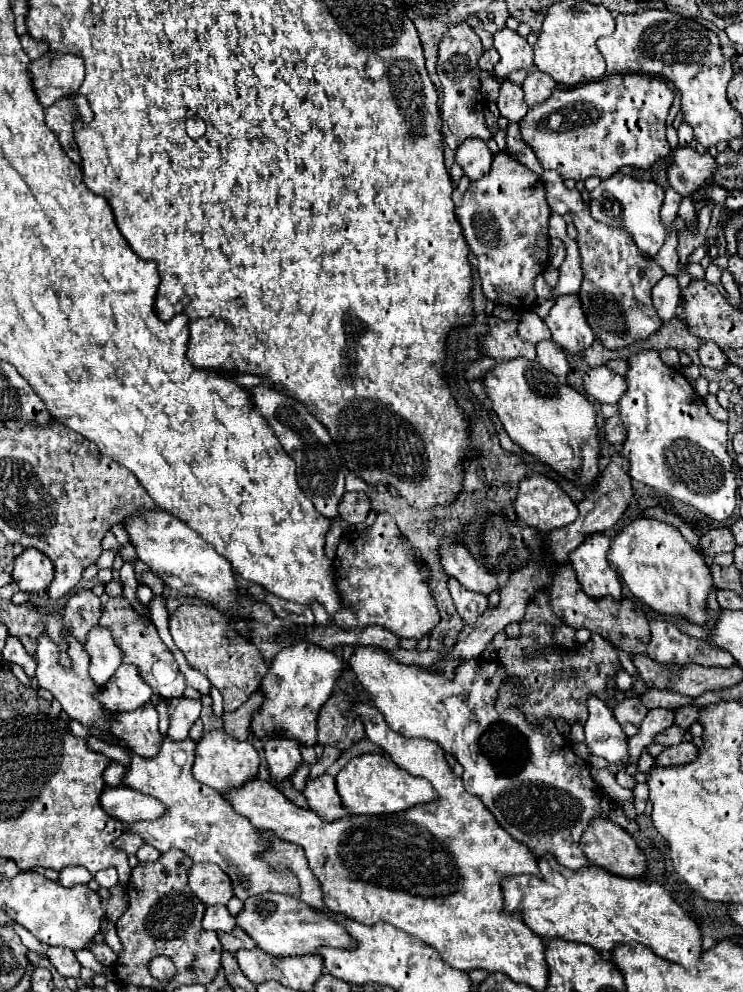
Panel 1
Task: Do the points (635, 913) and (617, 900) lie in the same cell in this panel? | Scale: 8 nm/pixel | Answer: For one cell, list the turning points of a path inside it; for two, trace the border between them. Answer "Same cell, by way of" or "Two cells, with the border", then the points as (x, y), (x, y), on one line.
Same cell, by way of (628, 903)

